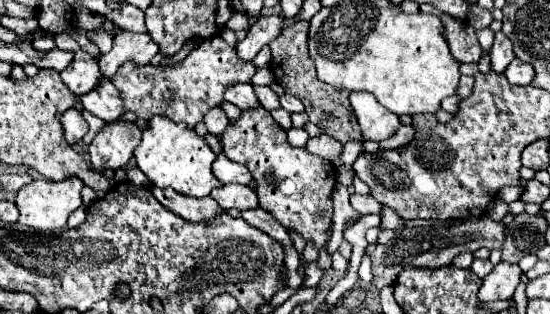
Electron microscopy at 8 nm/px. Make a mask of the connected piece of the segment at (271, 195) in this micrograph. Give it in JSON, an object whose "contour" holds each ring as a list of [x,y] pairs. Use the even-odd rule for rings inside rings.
{"contour":[[[262,106],[256,110],[244,110],[238,120],[230,122],[220,136],[220,144],[222,152],[232,162],[244,164],[250,170],[256,182],[258,206],[268,210],[288,232],[298,232],[306,242],[312,242],[316,250],[322,250],[328,242],[334,214],[334,166],[320,156],[310,154],[306,148],[290,146],[286,130],[280,128],[272,114]]]}

